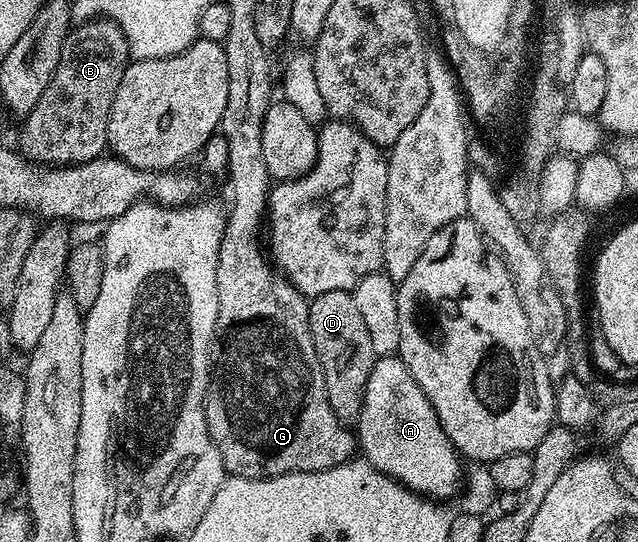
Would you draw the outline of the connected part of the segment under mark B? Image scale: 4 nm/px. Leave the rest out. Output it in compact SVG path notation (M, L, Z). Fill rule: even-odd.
M93 19L77 24L68 34L50 87L23 118L19 152L47 167L81 165L101 156L108 149L108 112L128 64L126 35L116 22Z

